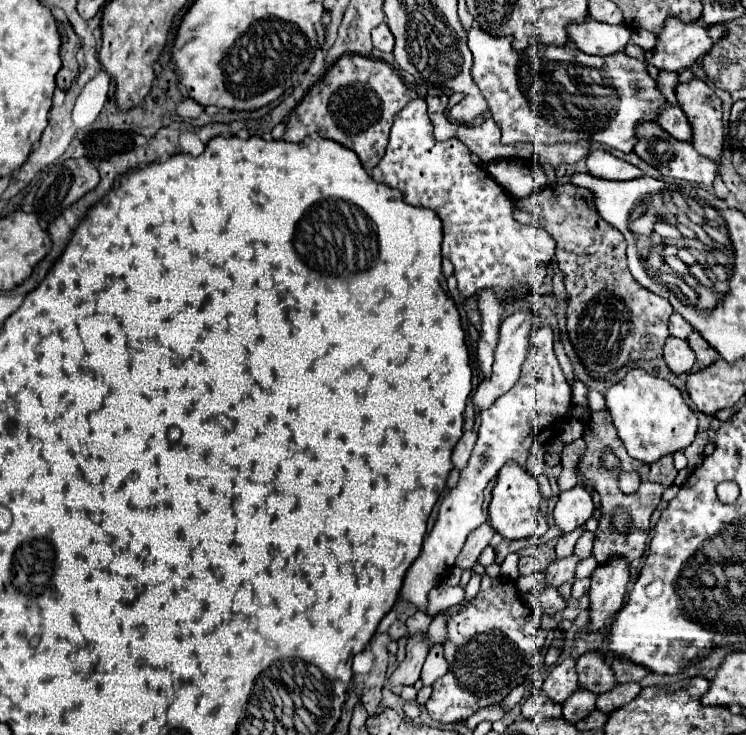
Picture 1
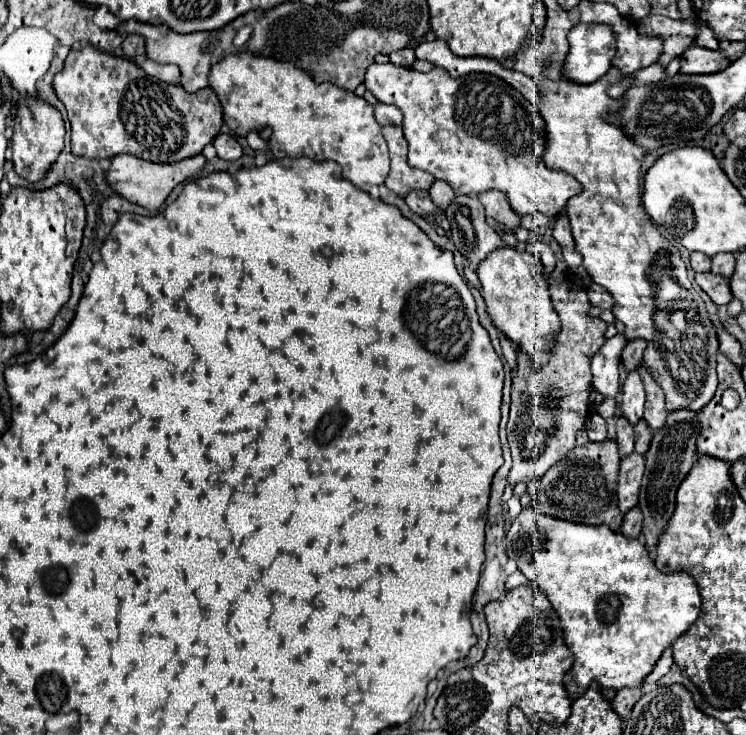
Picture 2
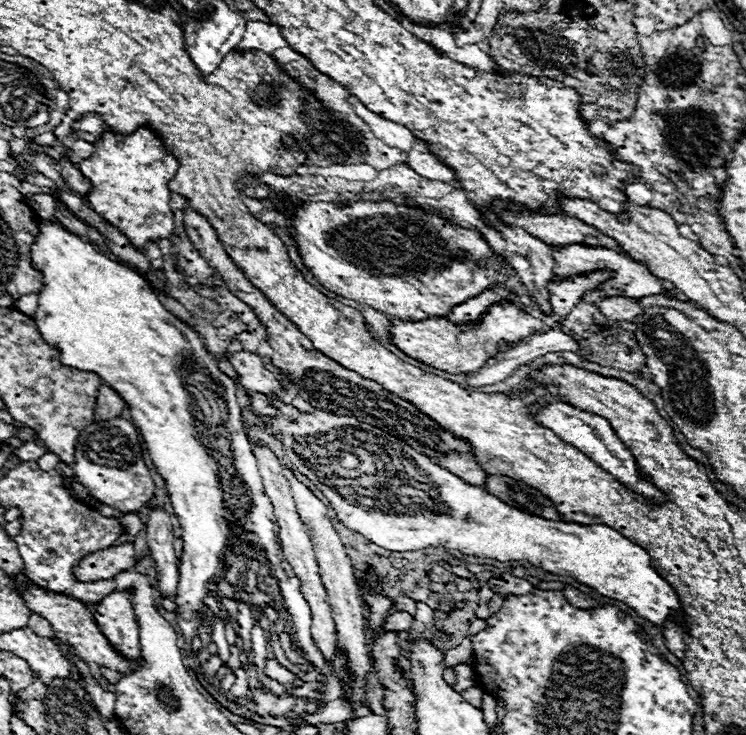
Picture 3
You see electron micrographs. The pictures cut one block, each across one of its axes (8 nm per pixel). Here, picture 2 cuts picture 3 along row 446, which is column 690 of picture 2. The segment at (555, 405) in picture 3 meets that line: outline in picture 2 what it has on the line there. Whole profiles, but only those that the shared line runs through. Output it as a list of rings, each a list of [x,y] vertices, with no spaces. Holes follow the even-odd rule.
[[[528,506],[512,522],[506,540],[508,556],[518,562],[518,570],[536,590],[542,592],[542,596],[550,600],[552,610],[560,616],[564,642],[574,654],[574,664],[570,672],[564,674],[564,686],[568,692],[584,694],[590,684],[614,690],[640,686],[652,672],[662,652],[670,648],[672,642],[682,636],[700,614],[702,598],[690,574],[660,572],[640,540],[630,540],[622,534],[616,534],[608,526],[582,526],[564,522],[552,516],[542,516]]]

